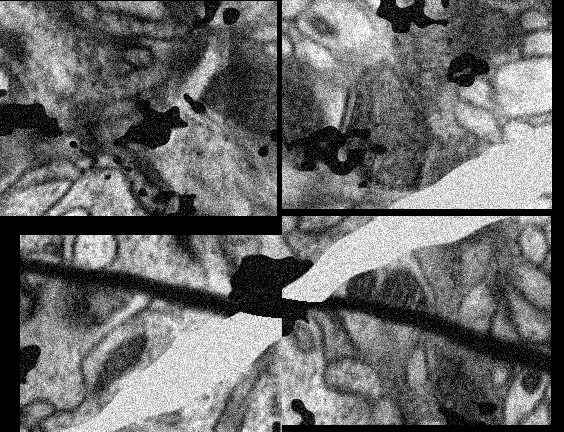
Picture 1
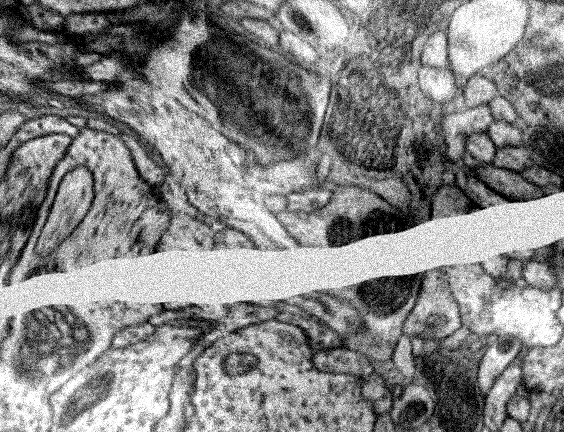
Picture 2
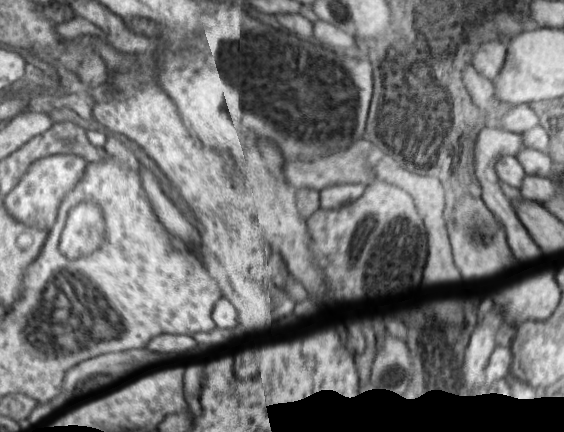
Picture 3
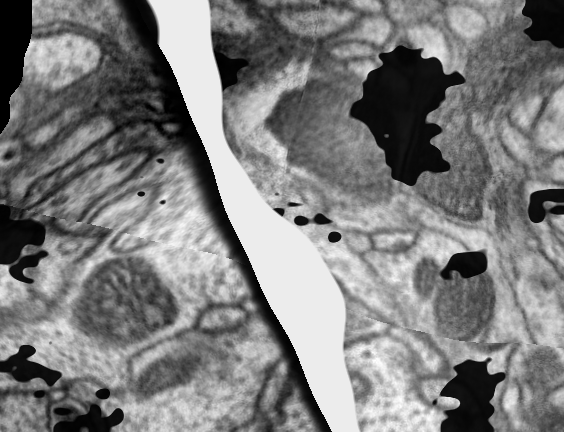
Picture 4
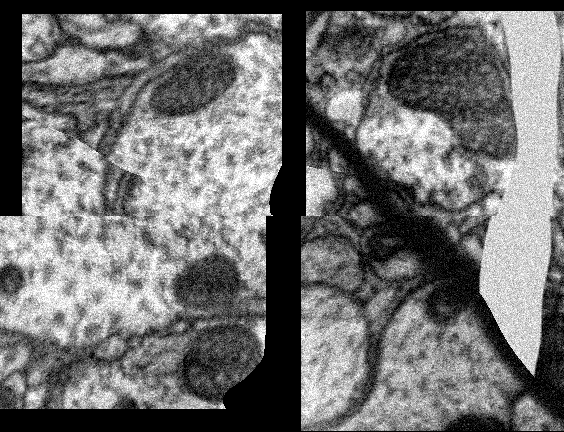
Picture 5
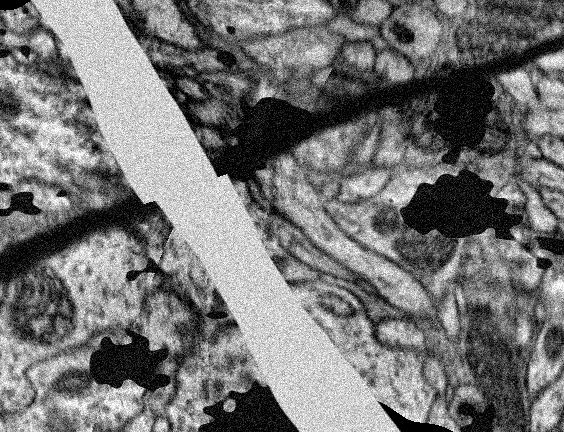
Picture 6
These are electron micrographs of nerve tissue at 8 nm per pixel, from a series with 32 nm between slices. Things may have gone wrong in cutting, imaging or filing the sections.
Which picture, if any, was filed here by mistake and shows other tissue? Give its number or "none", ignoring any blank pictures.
5

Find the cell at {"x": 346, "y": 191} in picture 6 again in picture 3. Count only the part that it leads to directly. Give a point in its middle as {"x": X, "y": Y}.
{"x": 333, "y": 197}

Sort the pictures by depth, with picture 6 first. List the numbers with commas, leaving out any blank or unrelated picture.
6, 1, 2, 4, 3

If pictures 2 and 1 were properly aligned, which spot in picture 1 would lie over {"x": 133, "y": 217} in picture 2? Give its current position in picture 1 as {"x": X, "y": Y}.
{"x": 165, "y": 274}

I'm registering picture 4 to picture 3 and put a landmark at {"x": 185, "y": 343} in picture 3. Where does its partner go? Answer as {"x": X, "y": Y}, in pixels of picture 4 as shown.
{"x": 234, "y": 316}

